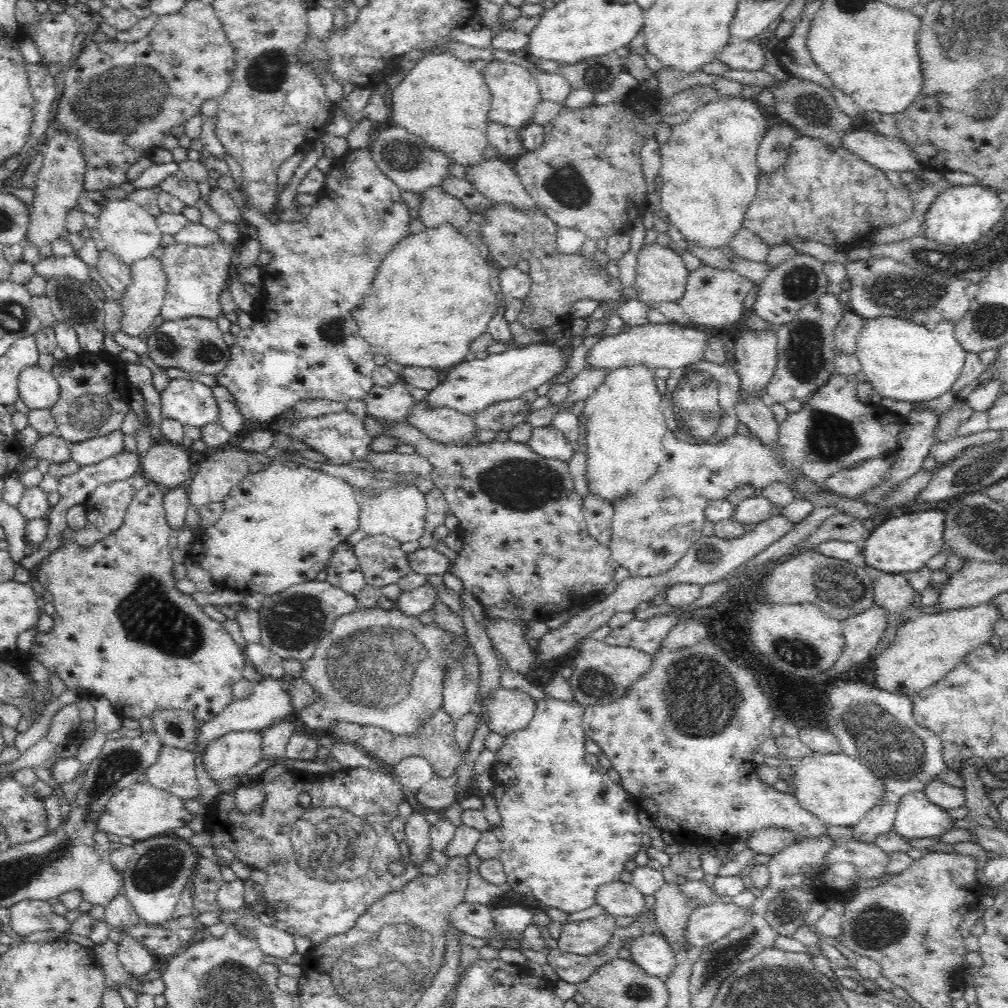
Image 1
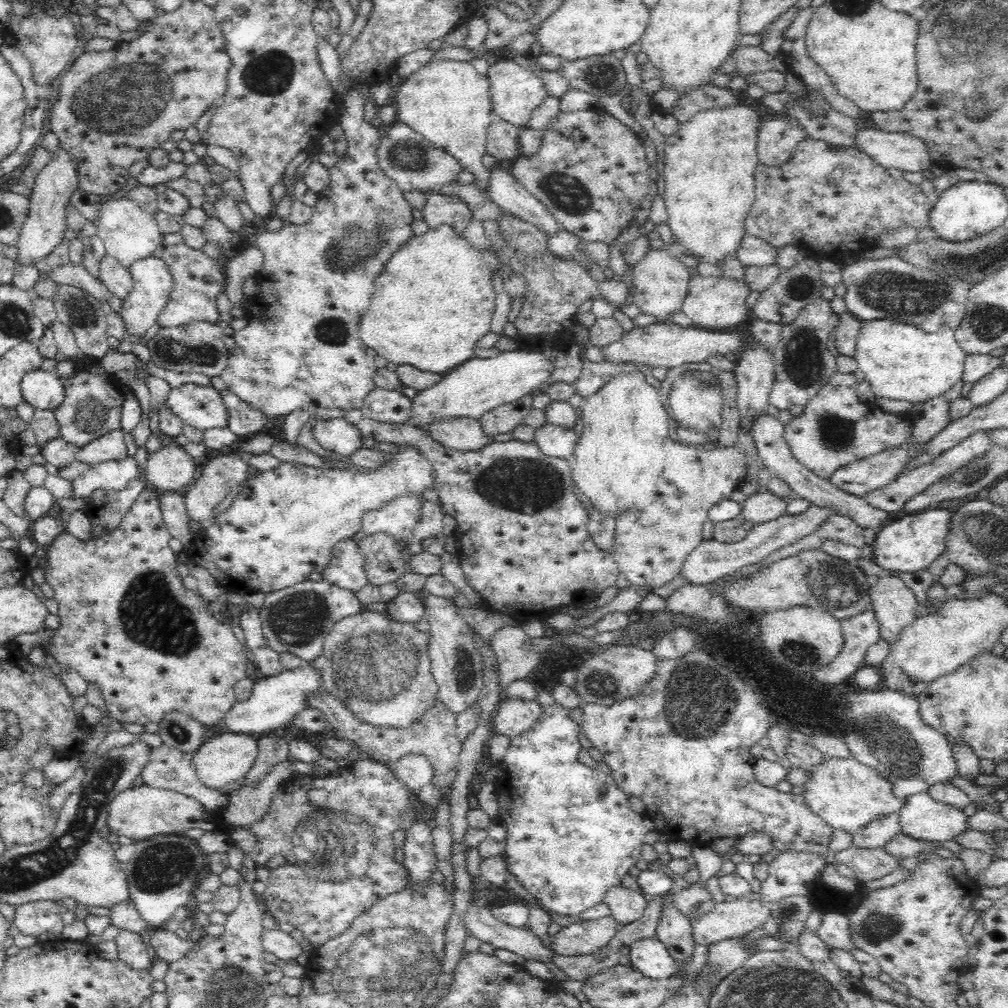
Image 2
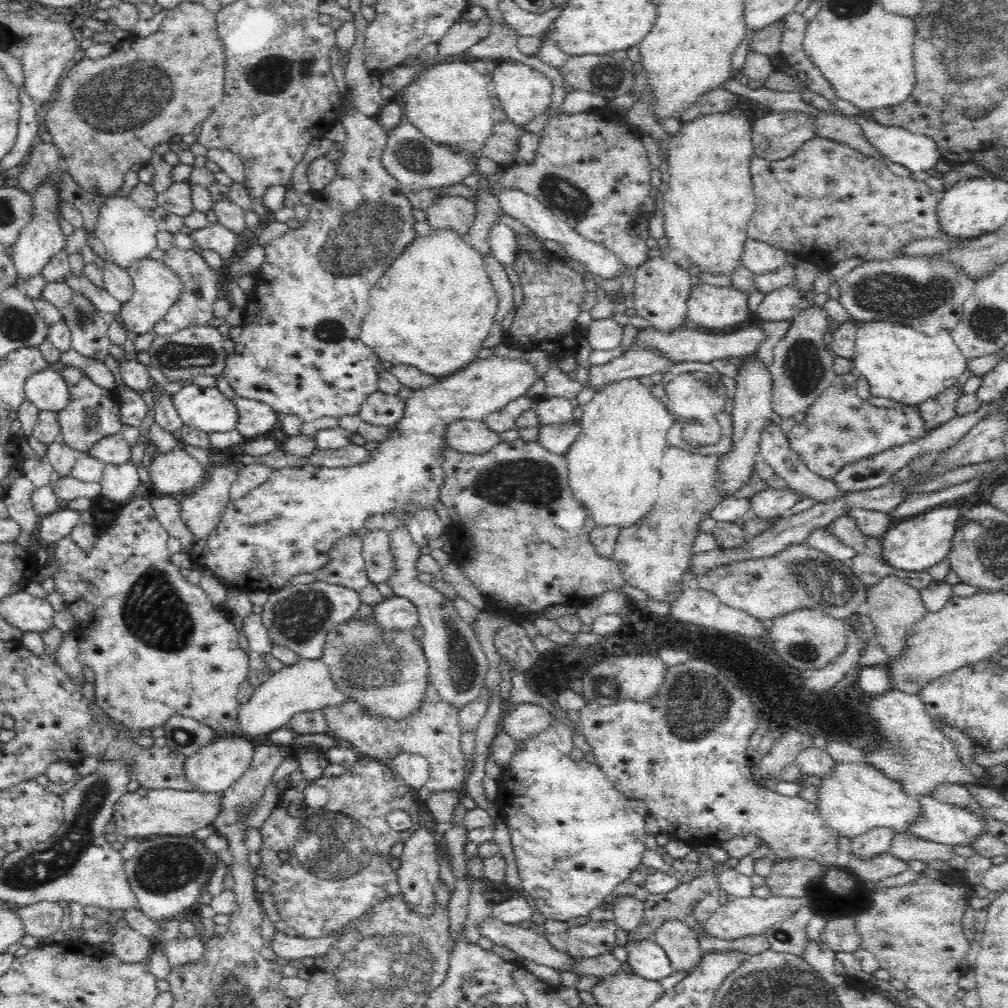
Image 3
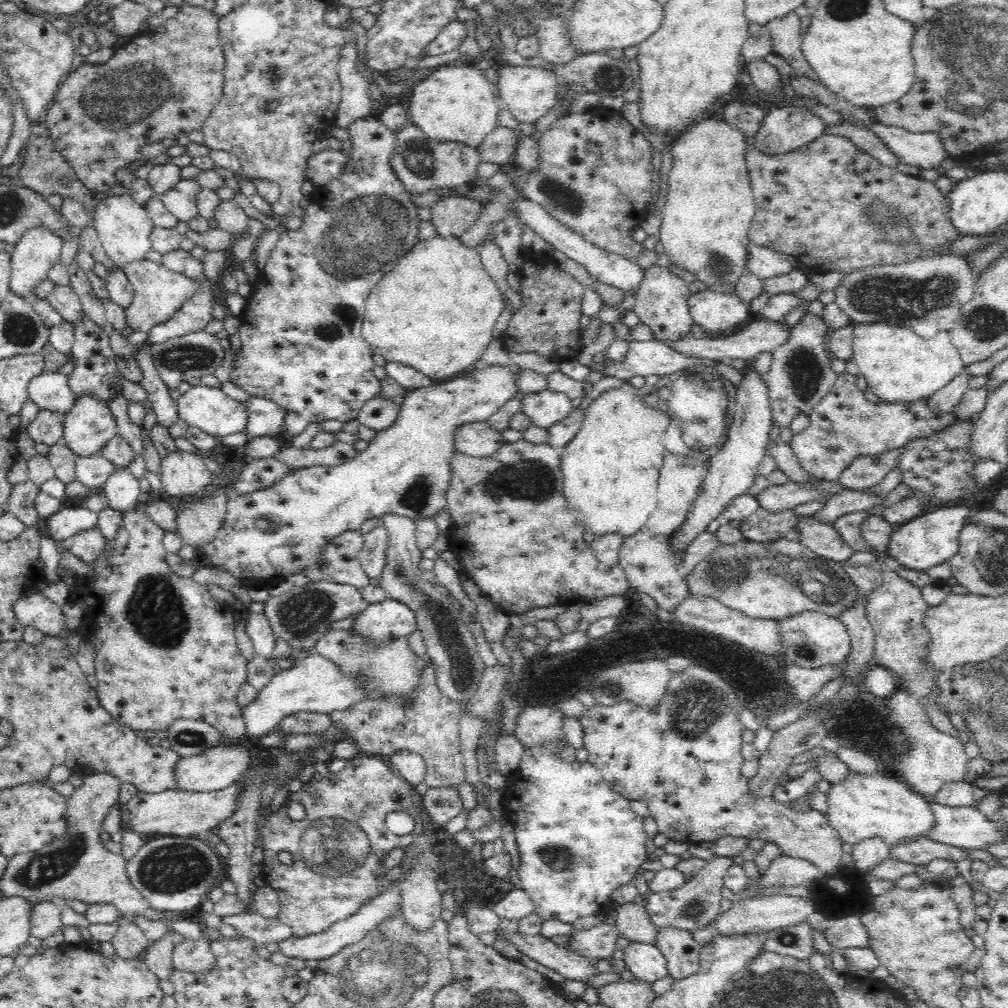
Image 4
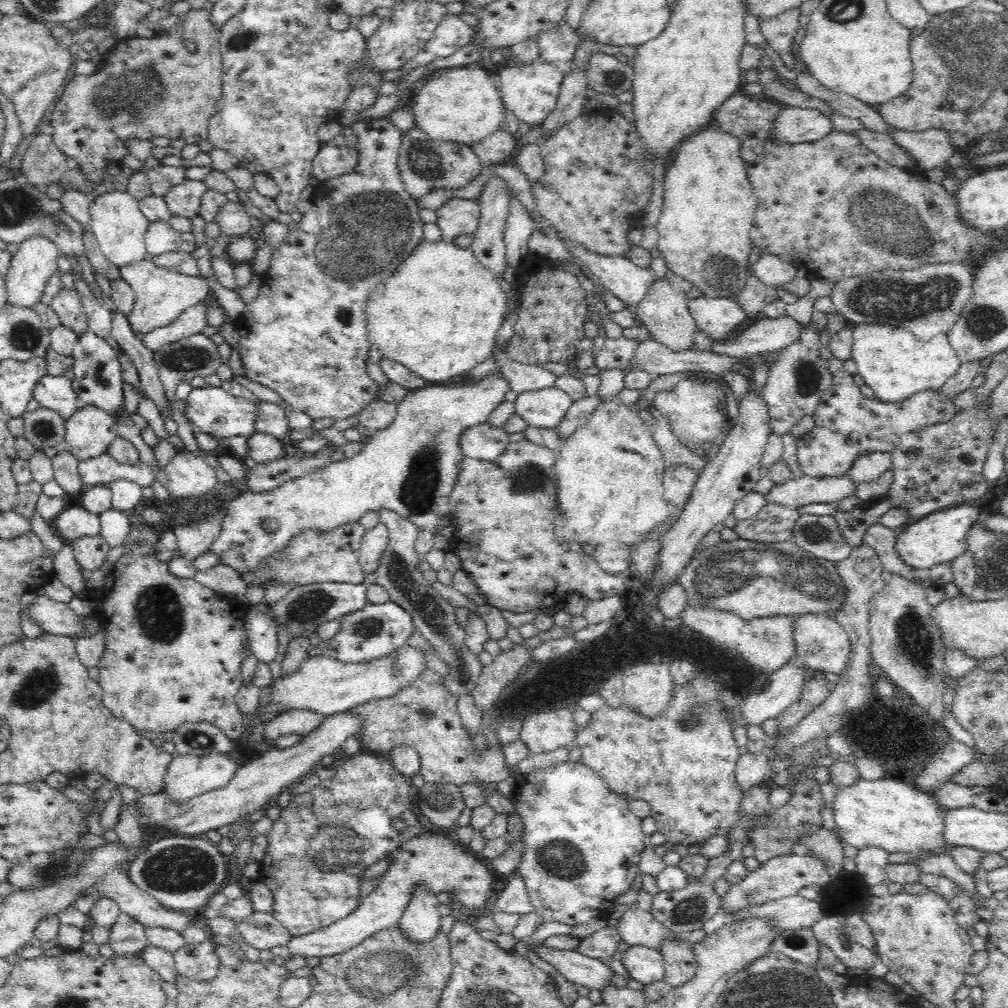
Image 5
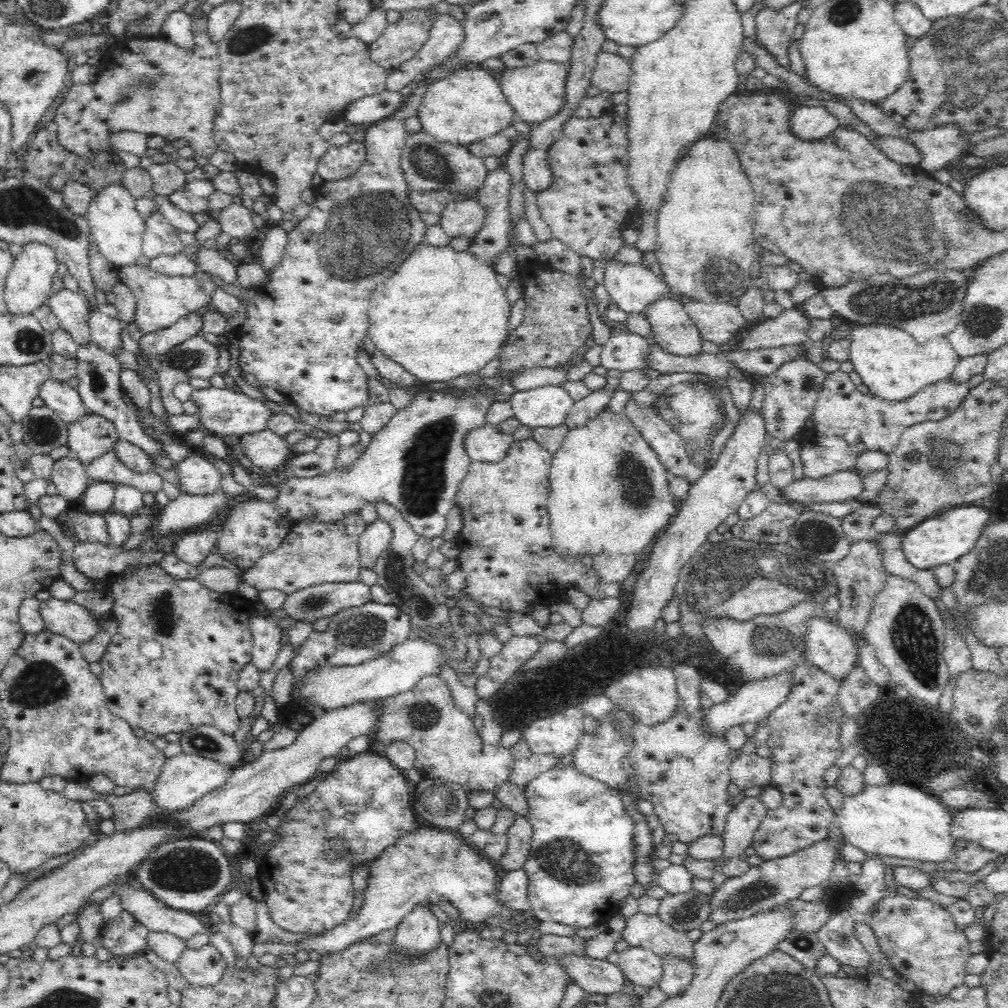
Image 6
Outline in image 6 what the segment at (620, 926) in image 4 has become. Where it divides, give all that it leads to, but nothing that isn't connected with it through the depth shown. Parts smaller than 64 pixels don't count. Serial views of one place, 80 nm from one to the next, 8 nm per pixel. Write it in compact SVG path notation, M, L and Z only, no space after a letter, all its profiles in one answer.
M638 911L626 917L626 928L622 938L630 947L646 948L664 958L671 954L678 958L694 958L694 944L687 933L675 930L665 924L657 915L648 915Z

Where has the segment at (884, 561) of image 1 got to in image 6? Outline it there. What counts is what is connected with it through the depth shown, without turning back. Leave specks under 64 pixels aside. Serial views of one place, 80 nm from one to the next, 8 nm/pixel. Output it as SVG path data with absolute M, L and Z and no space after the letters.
M960 506L932 516L906 531L902 538L902 550L908 562L919 569L932 569L940 564L956 561L968 554L982 534L982 528L992 520L992 514L978 506Z

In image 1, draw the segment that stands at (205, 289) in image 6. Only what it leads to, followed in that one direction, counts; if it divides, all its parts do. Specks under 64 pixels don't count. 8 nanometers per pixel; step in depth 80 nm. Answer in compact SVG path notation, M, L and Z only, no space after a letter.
M153 255L142 260L136 260L130 267L132 282L119 299L123 309L121 331L128 336L141 337L152 330L152 324L156 320L156 316L161 314L168 277L164 273L160 258Z

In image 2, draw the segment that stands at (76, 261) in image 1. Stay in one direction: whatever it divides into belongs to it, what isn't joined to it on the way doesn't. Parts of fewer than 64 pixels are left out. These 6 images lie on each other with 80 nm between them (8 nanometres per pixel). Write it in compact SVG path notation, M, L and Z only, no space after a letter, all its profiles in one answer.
M72 264L56 267L44 276L52 279L55 283L76 286L97 298L100 302L108 302L112 298L111 292L104 286L98 278L88 273L83 264Z

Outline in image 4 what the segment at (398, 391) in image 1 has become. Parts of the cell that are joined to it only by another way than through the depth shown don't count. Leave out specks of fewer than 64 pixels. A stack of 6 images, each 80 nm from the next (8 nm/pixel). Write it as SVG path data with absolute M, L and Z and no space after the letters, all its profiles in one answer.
M376 396L362 406L357 418L361 425L363 424L372 430L381 431L396 422L400 409L400 404L396 404L390 399Z

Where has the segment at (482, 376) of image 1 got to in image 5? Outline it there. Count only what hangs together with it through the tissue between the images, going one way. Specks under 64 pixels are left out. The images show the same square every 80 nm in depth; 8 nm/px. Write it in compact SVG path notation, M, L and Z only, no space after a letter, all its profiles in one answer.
M490 374L482 378L478 384L472 384L470 381L463 384L439 384L432 387L418 389L416 391L411 390L405 397L405 400L398 404L396 418L394 418L386 428L371 433L364 448L358 455L355 455L350 459L335 462L331 466L322 470L314 470L314 472L310 472L310 474L306 474L306 476L286 480L284 484L280 484L280 486L274 488L274 490L258 493L246 492L233 499L227 506L225 515L223 516L220 536L218 536L218 538L212 543L212 546L210 546L210 552L218 554L222 563L231 566L237 573L243 575L244 573L253 571L256 567L259 567L259 564L266 559L267 556L273 555L278 551L283 551L289 545L290 539L300 535L301 532L307 531L308 529L316 529L316 531L320 532L332 531L338 528L338 526L344 526L346 523L358 522L365 512L370 510L379 512L381 508L390 509L398 513L400 516L407 518L412 524L415 524L419 530L429 530L430 532L436 533L436 530L438 530L440 526L440 522L442 522L442 518L450 513L450 494L452 494L454 484L456 484L456 480L458 480L461 461L465 458L460 447L460 436L462 436L468 428L472 428L472 426L476 426L476 424L487 422L490 413L496 408L496 406L498 406L498 404L504 401L505 395L510 390L512 390L510 389L510 384L502 374Z

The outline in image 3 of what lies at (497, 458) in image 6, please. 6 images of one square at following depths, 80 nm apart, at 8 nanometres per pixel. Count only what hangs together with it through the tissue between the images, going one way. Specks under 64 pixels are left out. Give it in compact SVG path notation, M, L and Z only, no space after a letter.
M456 420L444 432L444 439L453 450L462 453L480 455L490 451L501 440L498 433L480 420Z

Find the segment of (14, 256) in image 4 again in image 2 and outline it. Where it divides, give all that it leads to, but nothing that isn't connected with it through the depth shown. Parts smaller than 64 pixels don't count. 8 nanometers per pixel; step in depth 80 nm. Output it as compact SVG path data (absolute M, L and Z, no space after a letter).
M61 144L57 153L52 154L50 164L44 166L44 170L36 176L34 188L29 196L29 214L20 231L17 242L17 259L24 266L34 266L42 258L54 252L54 248L60 244L67 230L66 207L75 196L74 192L79 188L79 176L75 160L63 149Z

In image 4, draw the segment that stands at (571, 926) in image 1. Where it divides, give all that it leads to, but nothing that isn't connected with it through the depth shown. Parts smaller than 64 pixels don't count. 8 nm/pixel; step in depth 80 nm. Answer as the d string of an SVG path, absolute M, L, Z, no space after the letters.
M602 922L586 931L574 931L566 948L574 951L589 961L610 958L616 950L616 940L620 937L615 926Z

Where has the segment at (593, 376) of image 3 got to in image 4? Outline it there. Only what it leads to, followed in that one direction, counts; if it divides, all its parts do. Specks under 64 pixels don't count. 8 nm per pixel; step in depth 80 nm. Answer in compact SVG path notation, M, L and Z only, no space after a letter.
M657 339L648 340L648 342L630 342L630 349L622 363L606 366L602 375L614 376L627 382L632 376L658 375L662 377L679 372L684 368L690 368L690 366L702 366L703 364L715 368L716 364L721 363L718 360L679 354L669 344Z

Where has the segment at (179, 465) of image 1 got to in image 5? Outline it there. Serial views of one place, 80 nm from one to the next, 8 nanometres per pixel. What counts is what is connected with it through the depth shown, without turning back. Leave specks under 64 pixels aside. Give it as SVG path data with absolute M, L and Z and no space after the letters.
M178 452L177 456L164 467L171 497L190 498L214 491L218 484L216 469L210 468L202 458L190 452Z

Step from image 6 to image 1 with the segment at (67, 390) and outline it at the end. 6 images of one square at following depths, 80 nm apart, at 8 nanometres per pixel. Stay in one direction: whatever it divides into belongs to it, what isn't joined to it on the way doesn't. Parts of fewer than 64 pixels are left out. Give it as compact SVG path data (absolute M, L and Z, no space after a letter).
M38 365L23 370L18 387L20 399L30 410L52 408L60 399L56 378Z

